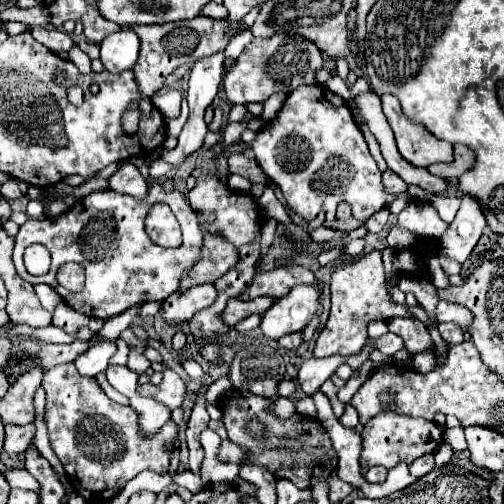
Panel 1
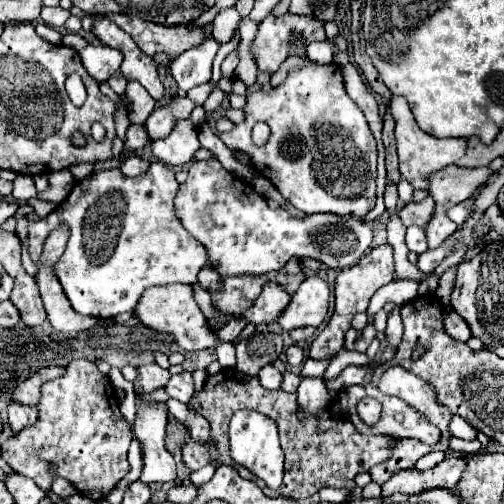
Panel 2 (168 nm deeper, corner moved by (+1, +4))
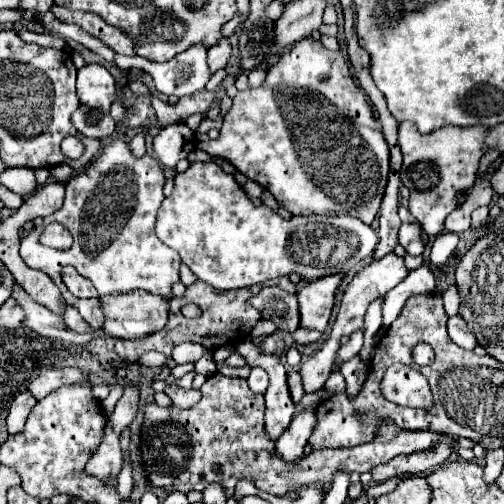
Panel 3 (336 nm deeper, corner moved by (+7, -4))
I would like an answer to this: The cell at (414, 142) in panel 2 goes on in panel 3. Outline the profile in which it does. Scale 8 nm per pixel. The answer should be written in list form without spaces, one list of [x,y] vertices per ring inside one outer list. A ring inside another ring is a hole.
[[[400,122],[398,144],[402,148],[402,184],[410,190],[410,214],[434,240],[444,230],[444,218],[458,206],[456,194],[476,182],[480,160],[486,154],[484,136],[488,128],[446,126],[430,134],[420,134],[412,122]]]

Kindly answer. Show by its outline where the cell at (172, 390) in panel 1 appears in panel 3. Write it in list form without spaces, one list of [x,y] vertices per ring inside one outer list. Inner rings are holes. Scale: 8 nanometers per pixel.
[[[168,384],[164,388],[164,392],[170,396],[172,404],[176,404],[180,408],[190,408],[190,406],[194,406],[200,400],[200,390],[194,390],[194,388],[184,390],[184,388],[176,386],[176,384]]]

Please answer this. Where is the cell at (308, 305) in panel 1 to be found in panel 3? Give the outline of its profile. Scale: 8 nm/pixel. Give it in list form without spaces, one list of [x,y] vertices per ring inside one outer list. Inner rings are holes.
[[[332,274],[310,282],[298,292],[302,328],[320,330],[320,332],[326,330],[340,282],[342,282],[342,274]]]

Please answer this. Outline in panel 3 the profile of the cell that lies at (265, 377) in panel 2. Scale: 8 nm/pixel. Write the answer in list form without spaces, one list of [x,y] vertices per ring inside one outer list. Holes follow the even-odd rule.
[[[252,368],[250,376],[248,376],[248,386],[252,388],[252,392],[264,394],[268,388],[268,374],[262,368]]]

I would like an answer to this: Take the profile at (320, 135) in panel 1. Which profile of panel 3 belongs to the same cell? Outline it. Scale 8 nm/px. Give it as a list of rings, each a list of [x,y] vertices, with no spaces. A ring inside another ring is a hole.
[[[304,38],[284,52],[260,88],[238,92],[224,118],[220,136],[210,140],[204,134],[196,134],[196,148],[232,162],[244,176],[270,190],[294,216],[350,214],[372,224],[388,182],[388,144],[384,136],[380,136],[380,126],[366,94],[354,84],[344,56],[324,48],[324,44],[314,38]]]

